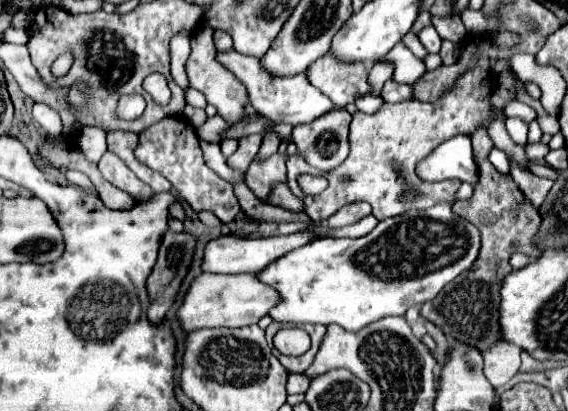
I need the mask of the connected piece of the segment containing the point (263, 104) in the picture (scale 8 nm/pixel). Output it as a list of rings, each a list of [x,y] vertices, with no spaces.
[[[235,50],[217,52],[217,62],[223,64],[229,72],[233,72],[247,86],[253,108],[261,116],[267,116],[267,118],[271,118],[275,122],[289,122],[293,126],[307,124],[307,122],[313,122],[315,118],[319,118],[319,116],[323,116],[323,114],[337,108],[327,96],[323,96],[315,86],[311,86],[305,72],[295,74],[295,76],[273,76],[261,66],[259,58],[243,56],[243,54],[235,52]]]

